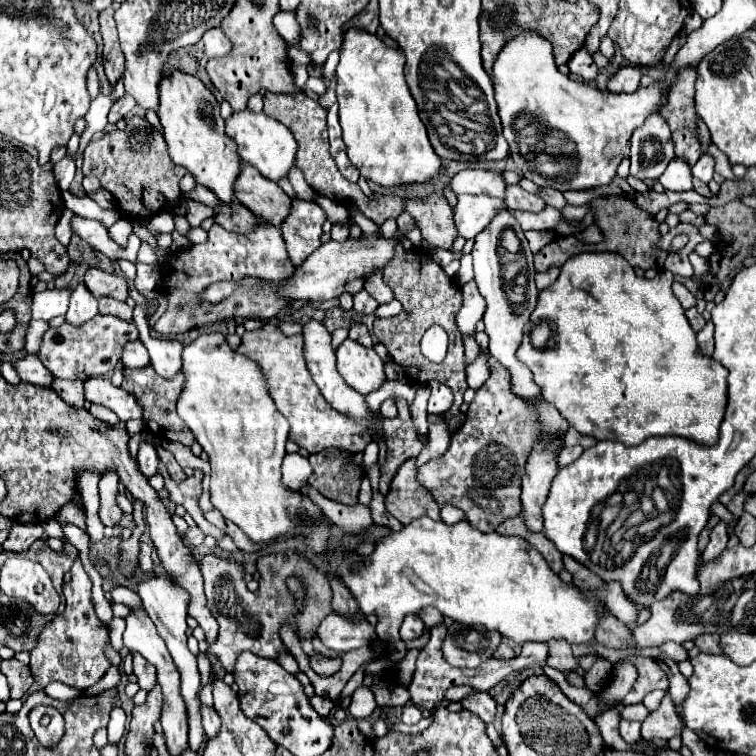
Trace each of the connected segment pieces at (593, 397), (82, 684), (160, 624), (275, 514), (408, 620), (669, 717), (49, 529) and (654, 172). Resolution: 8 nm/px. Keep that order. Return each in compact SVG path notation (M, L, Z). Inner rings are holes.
M577 253L571 259L565 261L565 265L561 267L561 273L557 277L557 281L553 285L549 285L547 289L539 291L539 299L537 305L529 317L529 323L525 325L525 333L523 333L523 341L517 349L517 359L521 363L525 363L531 373L533 373L533 381L539 385L541 389L541 397L547 399L549 403L553 403L561 415L565 415L565 419L573 421L573 427L583 433L583 435L593 435L595 439L609 439L609 441L619 441L627 447L639 445L641 441L645 441L647 437L653 435L677 435L677 437L685 437L685 439L693 439L697 443L703 445L713 445L717 443L719 437L719 425L723 421L723 411L725 411L725 367L717 365L711 359L705 359L703 353L699 353L697 343L695 343L695 331L691 329L691 325L687 323L685 317L685 309L681 307L679 299L673 295L671 291L671 283L673 283L673 275L669 271L659 271L655 275L655 279L645 279L645 277L637 277L633 267L627 263L625 257L621 257L619 253ZM539 321L547 321L551 323L553 331L555 331L555 345L553 347L545 347L545 349L535 349L531 345L531 329L535 325L539 325Z
M77 559L71 567L71 581L63 585L65 611L55 615L51 623L39 633L35 649L31 649L31 673L39 687L45 687L49 681L59 681L71 685L79 691L95 685L103 673L111 667L111 661L105 657L105 647L109 645L109 629L97 619L91 605L91 579L85 573L81 561Z
M157 575L141 577L141 581L137 583L137 593L145 605L145 611L149 613L151 621L155 623L159 635L165 639L167 649L181 673L181 695L185 697L185 703L189 709L189 747L193 751L197 751L203 741L203 727L201 727L201 715L199 715L201 703L197 699L197 693L201 689L201 677L197 671L197 659L187 649L187 621L185 621L191 595L189 595L189 591L185 591L183 587L173 583L169 577L157 577Z
M203 333L193 343L185 345L181 373L185 375L185 387L177 401L177 415L187 423L197 443L209 455L213 505L223 513L225 519L237 523L249 535L249 539L257 543L285 535L293 531L295 523L303 521L307 525L305 535L309 535L309 547L317 553L323 553L327 549L325 541L329 535L329 519L305 495L281 485L281 461L285 457L289 423L281 413L277 413L267 389L267 377L263 375L261 367L253 359L231 349L223 333Z
M407 615L405 617L405 621L401 625L401 637L417 639L417 637L423 635L423 631L425 631L425 623L417 615ZM417 621L419 621L419 629L417 629Z
M667 693L665 699L661 701L659 709L651 711L649 717L643 721L641 737L643 739L653 739L653 737L671 739L671 737L675 737L679 733L681 733L681 723L677 719L677 713L675 713L673 703L671 703L669 693Z
M53 519L53 521L45 521L45 523L43 523L43 529L45 529L45 533L47 533L49 537L55 537L55 539L59 539L59 541L65 539L65 533L63 533L61 525L59 525L55 519Z
M657 111L641 129L635 129L631 137L631 177L639 181L657 181L673 157L669 125Z

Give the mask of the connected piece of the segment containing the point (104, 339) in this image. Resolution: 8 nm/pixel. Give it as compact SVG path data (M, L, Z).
M97 313L85 325L63 323L61 327L49 327L41 339L41 347L37 351L39 361L59 379L89 379L109 373L117 367L123 347L129 341L139 339L139 329L135 321L125 321L115 315Z

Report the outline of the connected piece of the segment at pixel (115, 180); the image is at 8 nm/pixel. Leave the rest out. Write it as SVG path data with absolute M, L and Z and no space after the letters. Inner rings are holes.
M145 117L125 119L125 129L103 133L91 141L83 153L83 175L97 177L101 187L113 195L117 211L129 221L145 221L161 211L167 211L181 199L179 181L187 173L169 159L165 139Z

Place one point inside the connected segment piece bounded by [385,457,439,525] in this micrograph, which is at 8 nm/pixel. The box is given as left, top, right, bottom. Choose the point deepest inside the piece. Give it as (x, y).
(407, 500)

